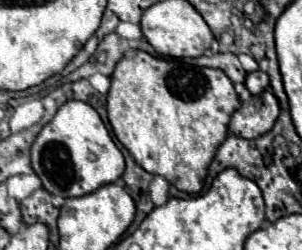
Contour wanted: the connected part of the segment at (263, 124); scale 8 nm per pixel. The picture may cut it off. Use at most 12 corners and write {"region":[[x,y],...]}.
{"region":[[264,91],[264,103],[254,109],[246,101],[232,113],[230,131],[256,139],[274,127],[278,99]]}

